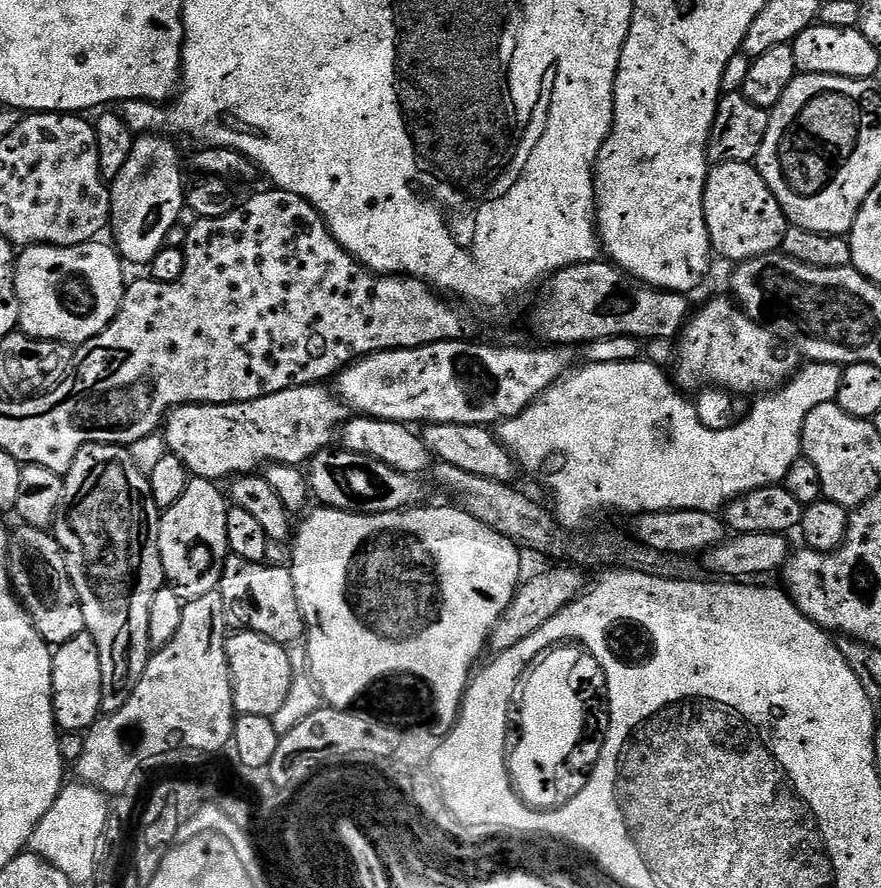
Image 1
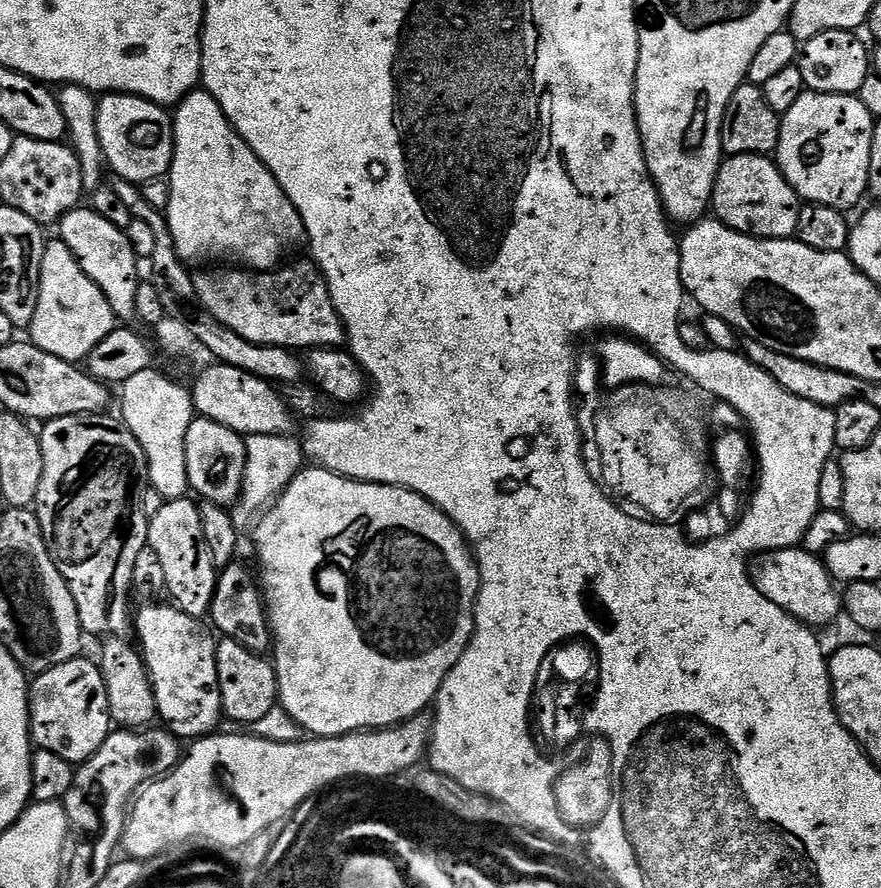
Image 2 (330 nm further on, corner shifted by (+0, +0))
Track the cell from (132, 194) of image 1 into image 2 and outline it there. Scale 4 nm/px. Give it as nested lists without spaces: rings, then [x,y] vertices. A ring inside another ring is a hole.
[[[113,92],[111,94],[104,94],[99,97],[98,100],[98,138],[102,142],[102,150],[104,151],[104,158],[107,164],[107,167],[111,169],[113,173],[122,178],[126,178],[132,184],[145,185],[150,180],[159,180],[161,178],[167,177],[169,175],[169,168],[172,165],[172,155],[173,155],[173,117],[168,116],[163,107],[154,102],[150,102],[146,98],[141,96],[128,96],[125,92]]]

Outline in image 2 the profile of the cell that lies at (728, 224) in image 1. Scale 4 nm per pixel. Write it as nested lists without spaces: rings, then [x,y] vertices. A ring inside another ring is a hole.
[[[730,156],[716,171],[710,208],[715,219],[721,220],[725,226],[736,232],[758,236],[762,240],[786,240],[795,237],[801,207],[800,195],[790,186],[790,182],[786,182],[775,159],[768,156]]]

